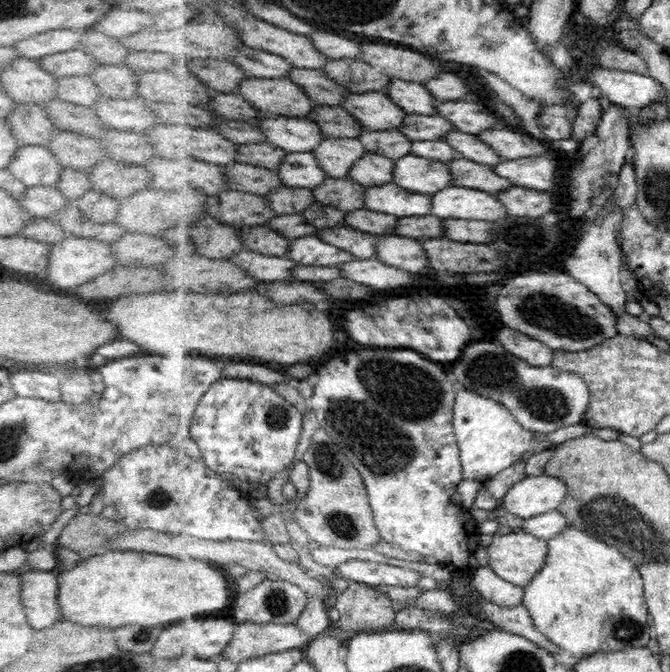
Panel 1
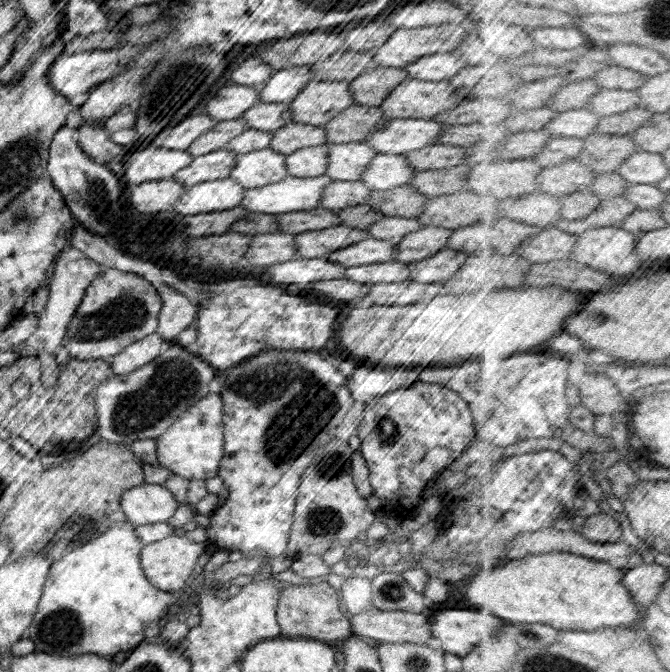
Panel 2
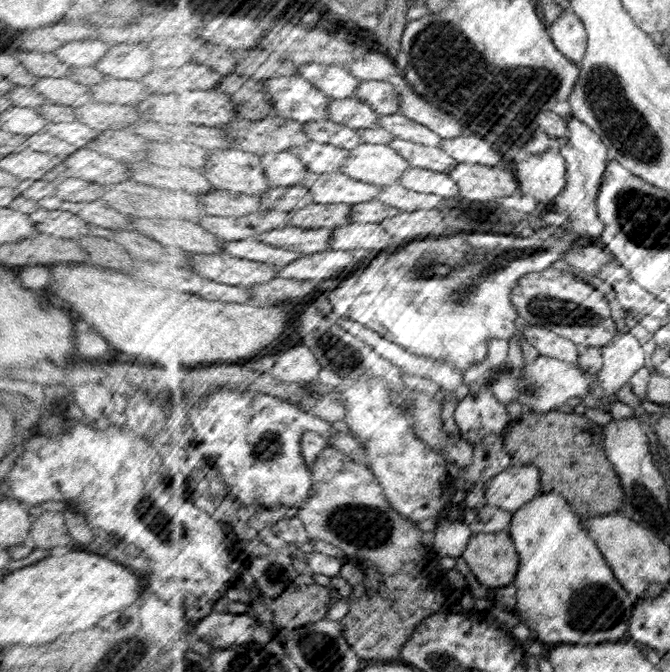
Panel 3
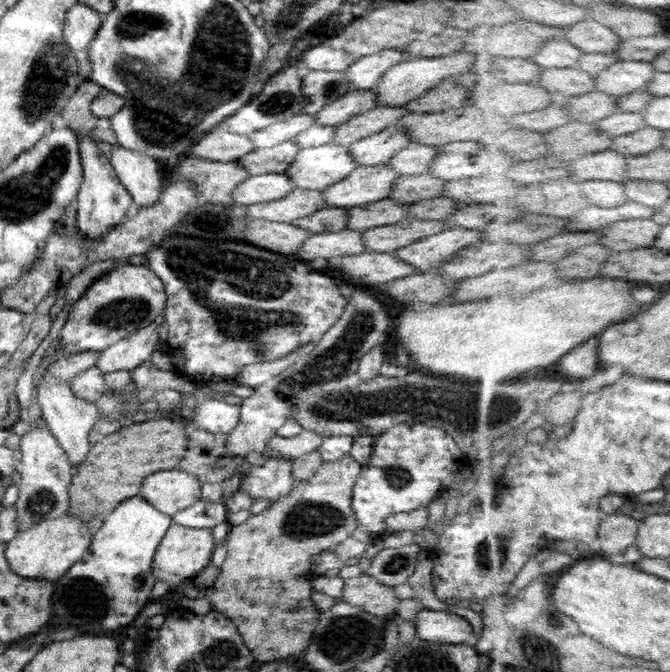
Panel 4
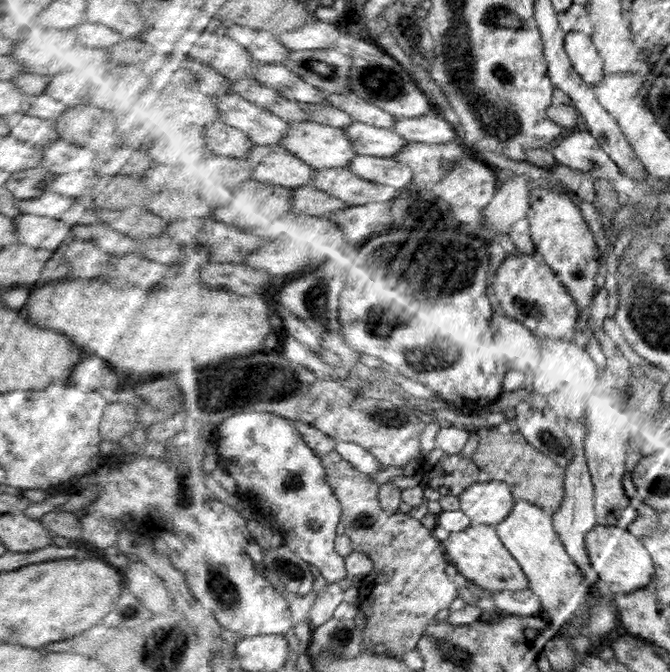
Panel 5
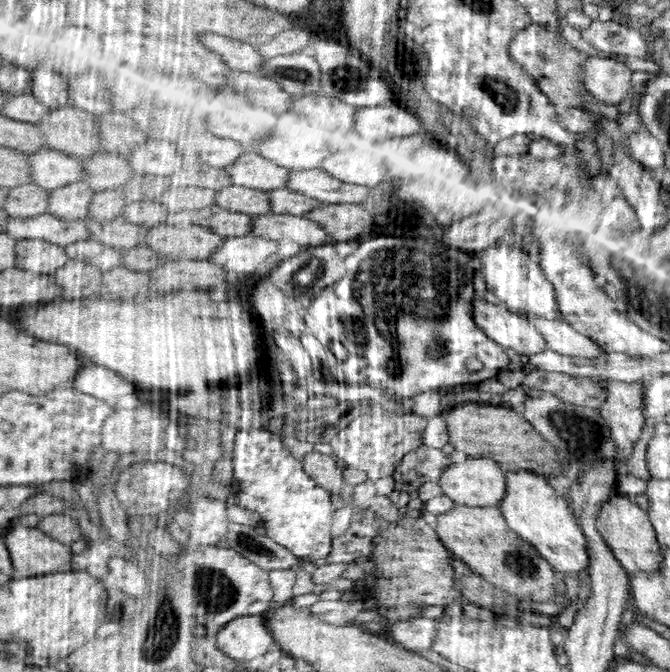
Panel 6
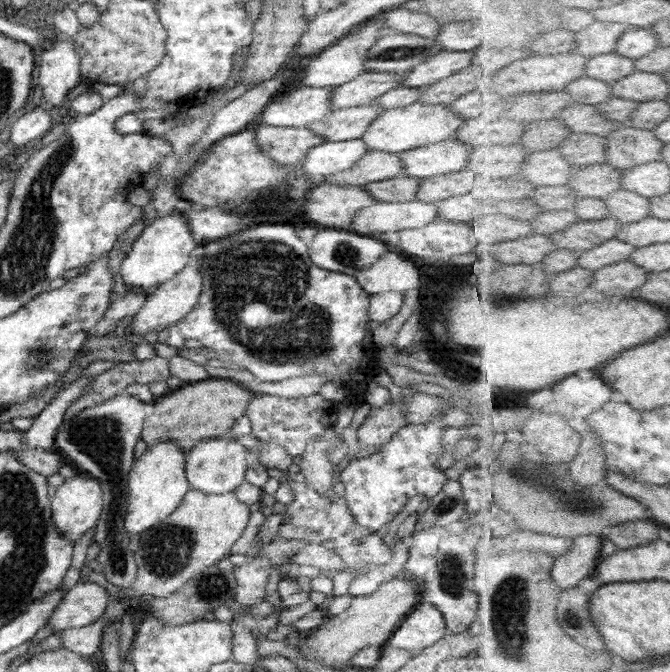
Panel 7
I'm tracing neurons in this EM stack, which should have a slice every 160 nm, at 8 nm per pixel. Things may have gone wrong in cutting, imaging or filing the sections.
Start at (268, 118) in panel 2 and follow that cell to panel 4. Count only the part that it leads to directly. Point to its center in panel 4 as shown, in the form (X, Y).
(353, 103)

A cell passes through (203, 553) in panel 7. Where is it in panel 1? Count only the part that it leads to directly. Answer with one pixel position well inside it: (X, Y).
(519, 557)

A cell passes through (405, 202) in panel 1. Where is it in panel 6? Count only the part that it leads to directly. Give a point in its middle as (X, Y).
(250, 171)

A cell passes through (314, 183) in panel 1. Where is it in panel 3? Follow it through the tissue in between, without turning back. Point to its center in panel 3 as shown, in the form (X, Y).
(231, 171)

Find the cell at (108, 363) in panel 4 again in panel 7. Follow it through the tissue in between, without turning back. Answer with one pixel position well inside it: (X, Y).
(169, 301)

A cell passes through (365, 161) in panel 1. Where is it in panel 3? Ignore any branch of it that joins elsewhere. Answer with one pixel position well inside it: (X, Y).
(323, 159)

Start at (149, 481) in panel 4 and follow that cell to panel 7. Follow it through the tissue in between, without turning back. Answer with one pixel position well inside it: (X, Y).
(216, 466)

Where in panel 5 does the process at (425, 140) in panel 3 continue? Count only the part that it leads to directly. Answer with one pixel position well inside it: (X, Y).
(365, 112)

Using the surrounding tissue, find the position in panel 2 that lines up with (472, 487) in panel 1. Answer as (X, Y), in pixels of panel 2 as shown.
(203, 487)

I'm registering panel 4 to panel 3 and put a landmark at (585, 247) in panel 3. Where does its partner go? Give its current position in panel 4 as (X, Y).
(96, 233)

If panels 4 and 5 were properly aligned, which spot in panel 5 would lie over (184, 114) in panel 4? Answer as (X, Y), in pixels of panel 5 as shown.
(484, 113)

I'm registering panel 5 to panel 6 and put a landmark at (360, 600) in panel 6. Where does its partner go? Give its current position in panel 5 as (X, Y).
(369, 616)

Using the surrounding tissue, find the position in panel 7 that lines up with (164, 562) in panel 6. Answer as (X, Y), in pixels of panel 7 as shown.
(513, 567)

